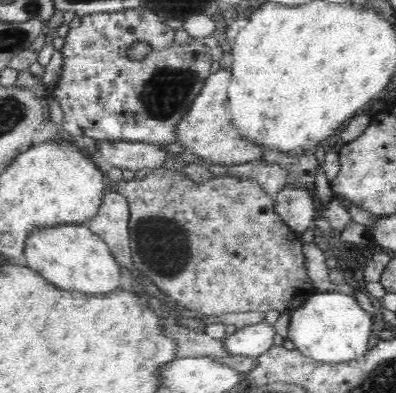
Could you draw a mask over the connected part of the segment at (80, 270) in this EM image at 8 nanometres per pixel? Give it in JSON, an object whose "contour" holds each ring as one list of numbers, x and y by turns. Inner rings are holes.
{"contour":[[87,223,33,225,23,241,23,257,27,266,59,288,89,294,105,294,124,284,120,266,111,256,107,244]]}

